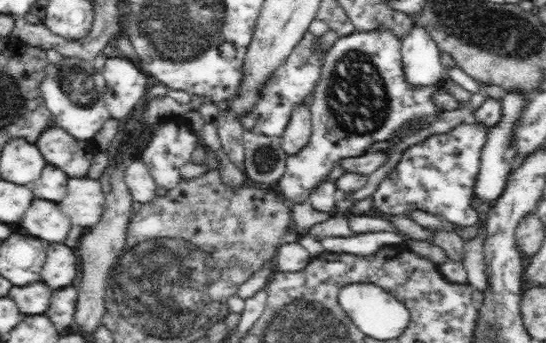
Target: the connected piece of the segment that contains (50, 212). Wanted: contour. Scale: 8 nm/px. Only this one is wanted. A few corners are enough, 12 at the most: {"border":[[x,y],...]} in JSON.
{"border":[[34,199],[22,229],[62,243],[71,221],[58,203]]}

